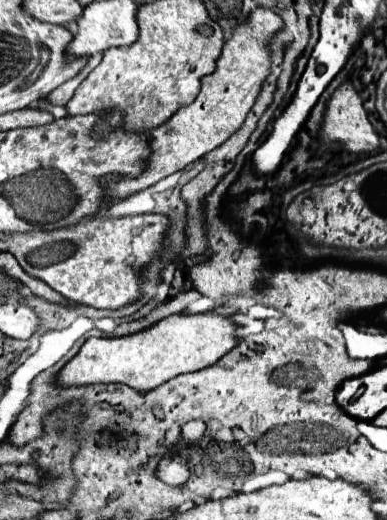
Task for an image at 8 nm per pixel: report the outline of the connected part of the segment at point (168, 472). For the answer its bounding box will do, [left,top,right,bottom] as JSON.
[157,455,189,485]

